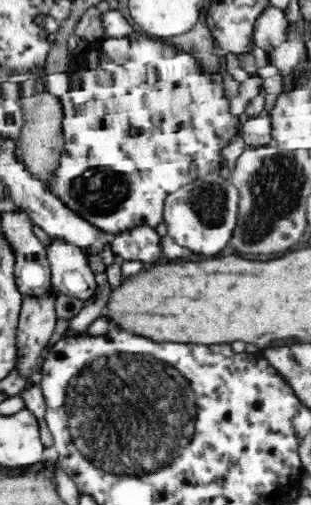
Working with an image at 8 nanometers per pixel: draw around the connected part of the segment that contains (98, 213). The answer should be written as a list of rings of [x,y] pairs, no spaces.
[[[132,34],[128,37],[109,37],[103,42],[92,44],[85,52],[88,60],[87,69],[78,68],[68,75],[70,81],[67,92],[62,95],[63,108],[66,111],[66,118],[63,119],[64,145],[60,150],[59,161],[55,168],[47,172],[43,184],[45,190],[49,191],[55,198],[61,200],[63,204],[71,209],[78,217],[87,220],[87,223],[104,230],[105,233],[121,236],[123,232],[129,232],[135,227],[156,228],[164,222],[164,208],[166,198],[185,184],[189,184],[201,175],[209,172],[218,172],[225,161],[221,156],[225,154],[225,149],[232,142],[237,132],[240,132],[238,122],[234,122],[229,115],[229,100],[226,98],[222,75],[205,73],[197,64],[195,58],[190,53],[182,53],[174,44],[168,40],[153,38],[152,36]]]

